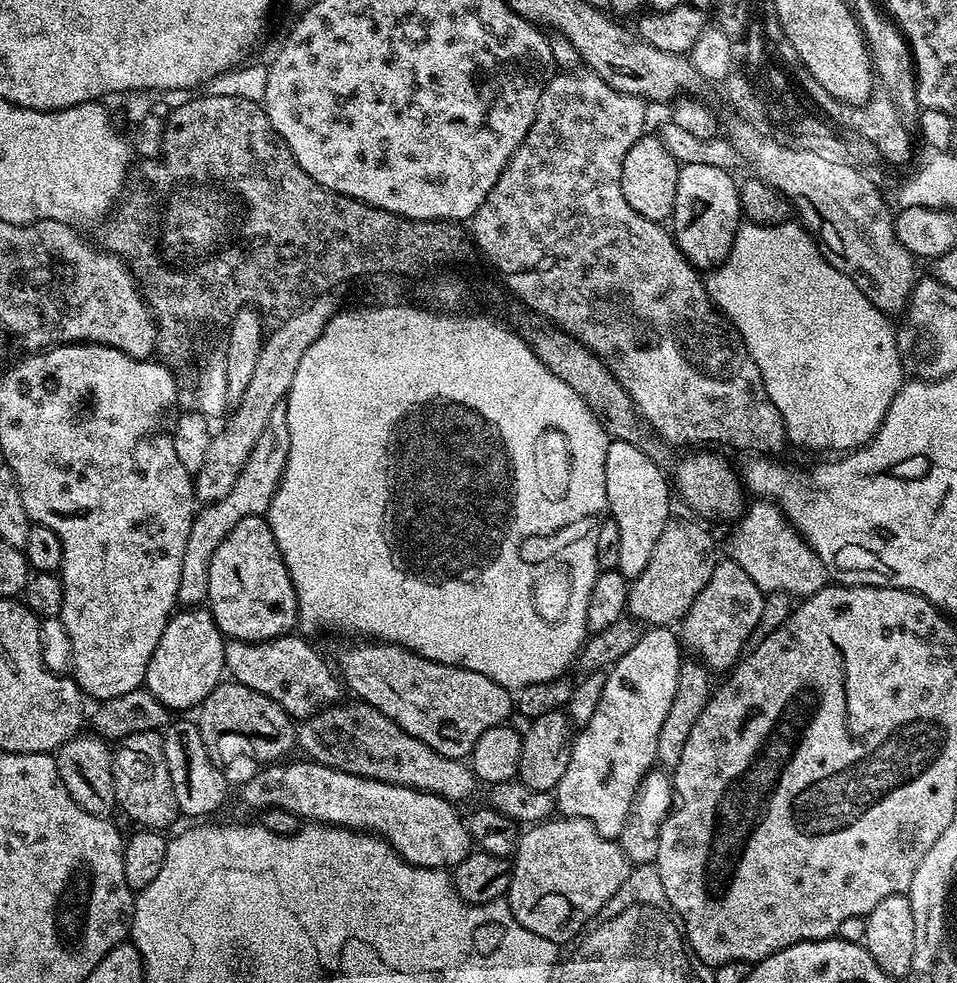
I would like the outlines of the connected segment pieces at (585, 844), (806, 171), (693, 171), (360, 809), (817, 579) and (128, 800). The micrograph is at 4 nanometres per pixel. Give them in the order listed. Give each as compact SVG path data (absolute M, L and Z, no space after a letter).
M577 816L556 819L521 831L511 857L512 881L506 899L514 918L526 930L563 946L579 937L590 918L626 882L630 865L619 843L599 836L590 821Z
M747 122L738 123L736 129L730 133L730 139L736 146L739 159L745 160L752 167L751 171L765 180L775 192L785 196L792 203L799 223L810 233L820 250L821 256L834 270L846 274L870 298L870 302L880 312L885 314L903 313L912 289L918 283L916 276L917 261L908 253L906 246L898 242L893 213L888 213L888 204L880 197L876 184L868 176L863 176L856 168L843 164L840 158L830 159L822 154L806 149L792 148L790 145L780 144L771 135L760 132Z
M686 164L681 167L680 173L678 174L678 190L674 194L674 210L670 217L670 231L676 241L676 245L680 247L680 253L683 254L688 260L688 263L695 266L700 270L711 270L721 264L730 254L732 249L732 243L736 237L736 230L742 220L742 213L740 210L740 190L737 181L732 181L733 173L726 168L719 168L718 166L698 166L697 164Z
M276 762L271 766L261 767L264 769L244 788L246 807L256 808L255 810L284 808L287 812L293 812L297 818L304 819L305 816L305 821L308 822L319 822L337 828L371 830L375 835L387 840L407 864L419 868L452 870L474 851L472 836L468 832L468 825L462 812L460 816L460 808L441 796L414 788L405 788L400 784L388 784L386 781L378 781L370 777L355 776L341 769L328 768L326 765L313 762L284 763L288 762Z
M763 498L752 503L739 517L735 525L736 533L728 540L727 559L742 566L742 570L754 578L754 586L758 586L765 594L788 592L794 598L807 598L825 588L830 580L828 569L824 567L822 558L818 558L814 549L784 517L780 505Z
M143 732L119 741L112 758L112 773L119 811L124 811L141 829L168 830L178 817L180 807L174 798L161 733Z

